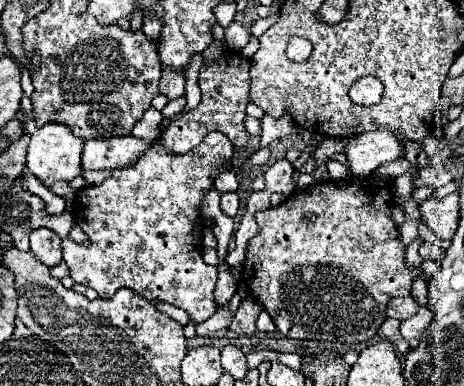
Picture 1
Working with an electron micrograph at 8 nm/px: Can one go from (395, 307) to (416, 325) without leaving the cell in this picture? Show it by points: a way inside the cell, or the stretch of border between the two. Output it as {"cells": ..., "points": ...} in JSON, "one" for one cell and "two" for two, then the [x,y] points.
{"cells":"two","points":[[401,321],[404,321],[404,319],[410,318],[411,316],[414,316],[419,311],[420,308]]}

